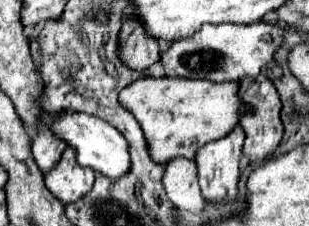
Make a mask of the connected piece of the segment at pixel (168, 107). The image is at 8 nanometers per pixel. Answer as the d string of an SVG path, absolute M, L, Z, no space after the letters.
M143 77L119 93L119 101L139 121L153 161L167 165L175 157L195 159L195 153L209 141L225 137L239 125L243 101L237 97L239 81L211 83L207 79L171 79Z

